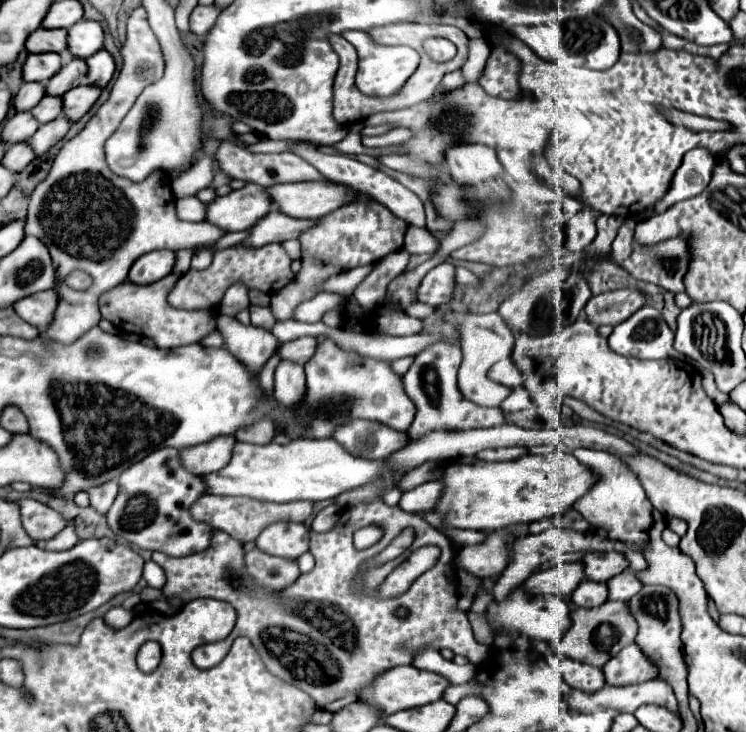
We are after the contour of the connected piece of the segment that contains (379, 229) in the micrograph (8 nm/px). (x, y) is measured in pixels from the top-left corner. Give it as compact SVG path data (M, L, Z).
M360 199L344 205L332 213L328 213L326 217L322 217L318 221L318 225L314 225L312 229L304 231L304 235L300 235L300 243L302 243L302 269L296 275L296 279L292 283L288 283L288 287L276 291L272 295L272 311L276 315L278 321L286 321L292 319L292 313L296 309L298 303L312 299L318 293L318 287L322 281L326 281L332 275L338 275L342 271L350 271L354 267L360 265L368 265L368 263L378 263L380 259L384 259L386 255L400 251L404 245L404 233L406 233L408 223L402 221L400 217L396 217L390 209L386 209L384 205L380 205L374 199Z

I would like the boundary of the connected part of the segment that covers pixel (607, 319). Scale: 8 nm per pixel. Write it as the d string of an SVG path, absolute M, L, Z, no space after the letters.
M616 289L600 293L584 307L586 317L594 325L618 325L644 307L646 297L638 289Z

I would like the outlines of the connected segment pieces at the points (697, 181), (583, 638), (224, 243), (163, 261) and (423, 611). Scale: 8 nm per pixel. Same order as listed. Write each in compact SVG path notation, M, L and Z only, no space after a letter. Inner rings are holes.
M692 149L684 155L682 165L678 167L678 171L674 173L674 179L666 191L666 195L654 203L650 209L642 211L642 215L636 219L644 219L646 215L654 215L654 213L664 213L666 209L670 209L674 203L684 201L688 197L694 197L698 193L702 193L710 181L710 173L714 167L714 157L708 155L708 151L704 149Z
M606 601L600 607L576 609L572 613L572 627L570 627L568 635L558 643L556 651L564 653L564 655L568 655L576 661L602 667L620 649L634 643L636 633L638 633L638 623L632 617L632 613L628 611L628 603L624 603L624 601Z
M240 231L240 233L228 233L224 239L220 239L220 243L216 243L216 247L212 247L212 251L220 249L220 247L230 247L230 245L240 245L240 241L244 241L250 235L250 231Z
M162 249L162 251L150 251L142 257L138 257L130 269L130 281L138 285L154 283L168 273L172 273L172 267L176 263L176 253Z
M382 499L356 503L342 513L338 525L332 531L310 533L310 553L316 559L314 569L300 575L284 591L274 593L266 587L260 587L248 575L242 543L224 531L214 531L208 551L186 557L170 557L156 551L152 561L156 561L166 571L166 585L162 587L162 595L166 599L180 597L184 603L188 603L196 597L212 597L226 601L236 609L238 619L232 633L224 641L200 645L194 649L194 665L198 669L210 669L218 665L222 655L228 653L228 645L238 635L244 635L252 641L272 675L306 691L312 699L316 699L320 709L334 713L354 703L360 689L372 683L380 673L398 665L410 665L412 651L424 643L436 649L452 649L456 655L468 657L474 665L480 665L490 655L490 647L482 643L478 645L474 639L466 611L460 611L456 605L458 585L450 573L450 561L454 555L452 545L420 515L404 513L400 507L388 507ZM366 523L388 523L388 533L384 533L382 539L372 547L358 551L352 543L352 535ZM404 527L416 529L416 537L410 549L384 565L364 569L362 565L372 559L372 555L378 555ZM424 545L440 547L438 563L422 573L406 593L390 599L378 597L376 591L384 583L386 575L390 575L394 567L398 567ZM356 577L362 577L362 593L354 593L352 589ZM398 607L406 607L410 617L398 619L394 615L394 609Z

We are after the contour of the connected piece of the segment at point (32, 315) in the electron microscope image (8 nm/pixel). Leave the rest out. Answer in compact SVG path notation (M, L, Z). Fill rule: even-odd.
M52 289L52 291L44 291L44 293L36 293L36 295L30 295L28 299L22 299L20 303L14 305L14 311L26 319L28 323L32 323L34 327L38 329L46 329L52 319L54 319L54 313L56 313L56 307L58 307L58 293Z

